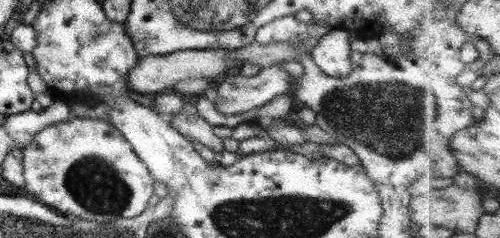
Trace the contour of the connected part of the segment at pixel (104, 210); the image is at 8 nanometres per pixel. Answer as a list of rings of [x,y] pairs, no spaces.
[[[68,118],[44,126],[23,149],[26,189],[60,214],[109,222],[133,218],[148,208],[157,182],[128,140],[110,122]]]

